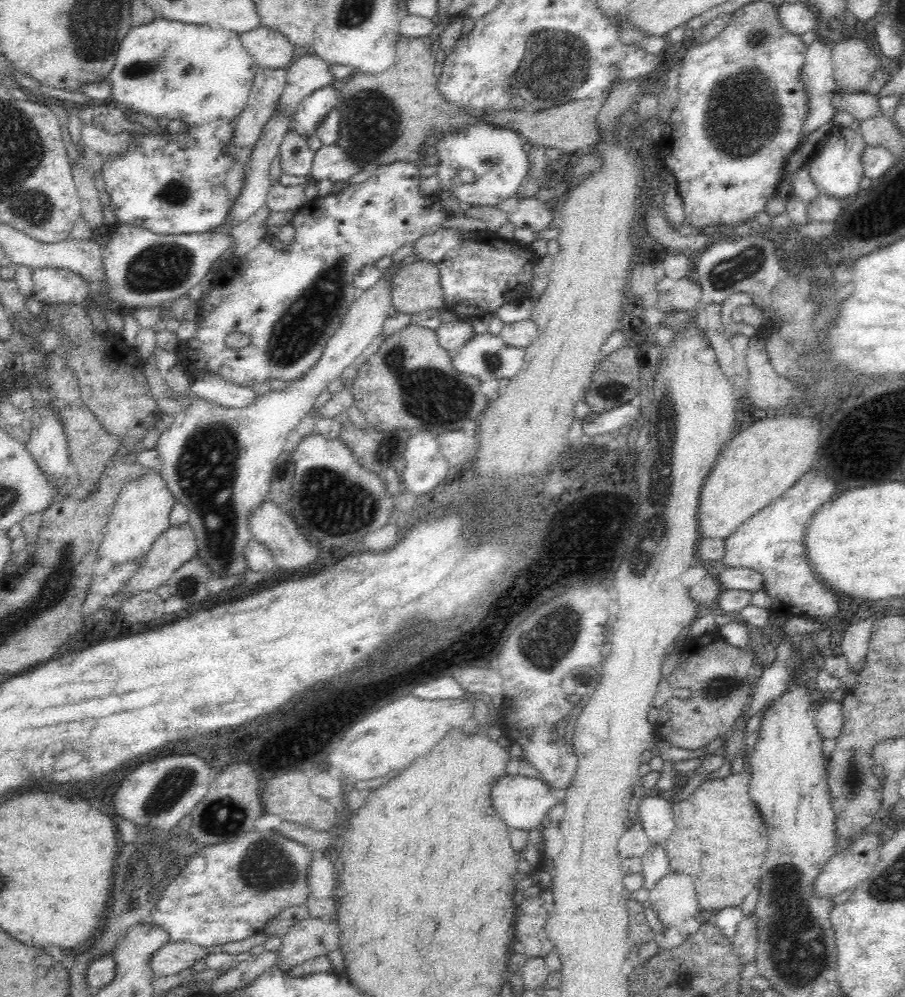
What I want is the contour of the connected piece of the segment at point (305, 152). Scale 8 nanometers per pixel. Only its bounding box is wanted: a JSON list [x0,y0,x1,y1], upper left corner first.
[279,128,315,178]

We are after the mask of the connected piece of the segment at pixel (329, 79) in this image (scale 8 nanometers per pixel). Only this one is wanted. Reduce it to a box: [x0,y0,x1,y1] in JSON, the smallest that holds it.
[275,54,337,117]

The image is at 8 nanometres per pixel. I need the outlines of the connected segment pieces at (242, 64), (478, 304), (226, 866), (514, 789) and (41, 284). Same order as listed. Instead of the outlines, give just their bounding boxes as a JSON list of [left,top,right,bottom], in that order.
[[105,18,259,125],[414,228,538,317],[150,829,312,948],[490,774,558,831],[32,269,92,305]]

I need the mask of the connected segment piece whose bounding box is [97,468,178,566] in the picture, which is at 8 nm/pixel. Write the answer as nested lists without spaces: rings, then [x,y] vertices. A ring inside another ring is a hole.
[[[146,468],[142,476],[130,480],[116,497],[97,556],[110,559],[113,566],[145,558],[158,536],[170,527],[169,514],[176,501],[163,477],[155,470]]]

